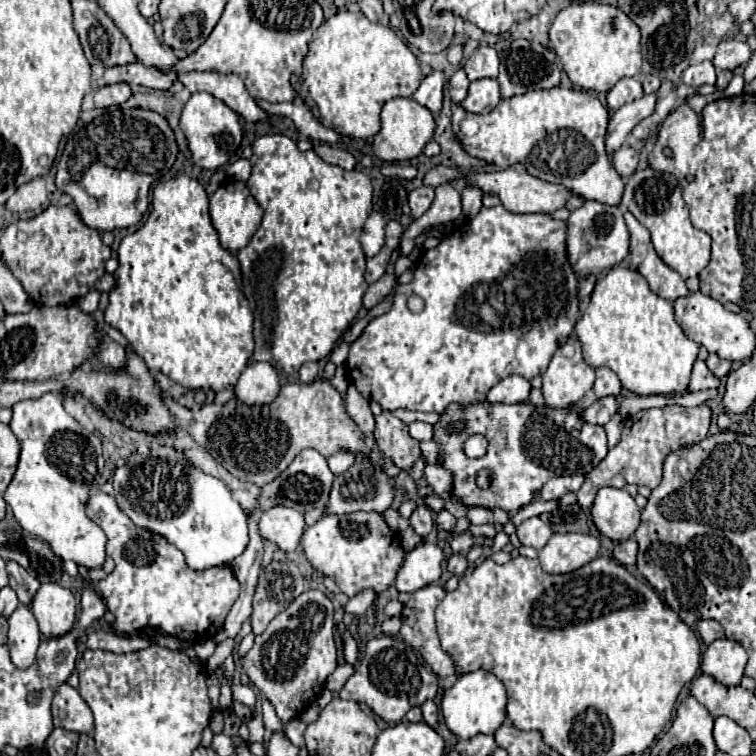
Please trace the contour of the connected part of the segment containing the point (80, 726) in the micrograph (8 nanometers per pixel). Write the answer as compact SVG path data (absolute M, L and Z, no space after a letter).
M62 683L54 693L52 715L54 715L54 727L62 727L76 733L90 733L94 729L90 707L80 697L80 693L68 683Z

